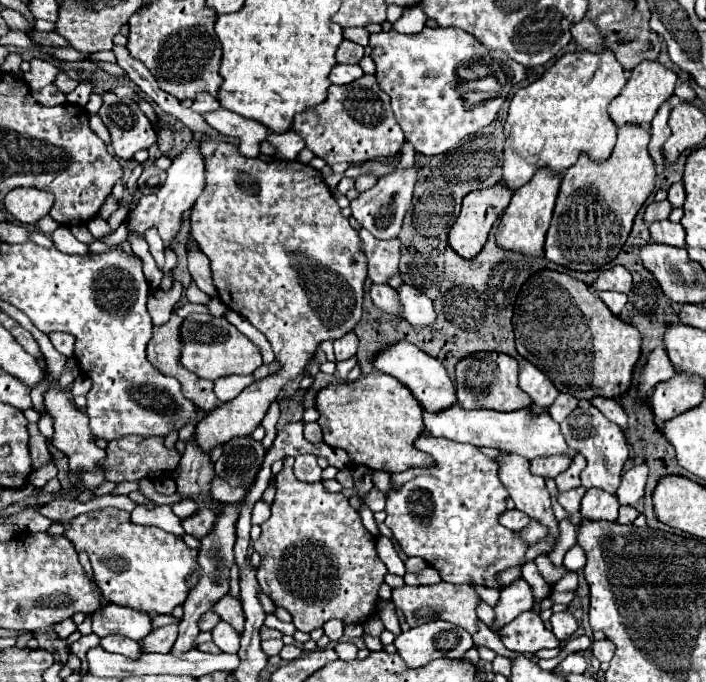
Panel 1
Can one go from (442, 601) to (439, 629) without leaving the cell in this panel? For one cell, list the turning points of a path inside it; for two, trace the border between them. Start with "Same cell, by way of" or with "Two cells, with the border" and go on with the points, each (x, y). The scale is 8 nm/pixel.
Two cells, with the border (412, 628), (434, 620), (447, 620), (460, 628), (464, 628), (464, 630), (467, 630), (472, 635)

